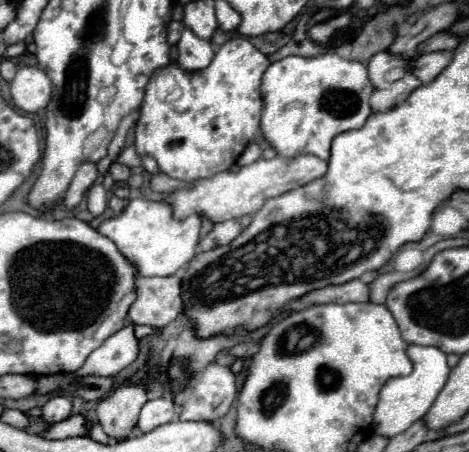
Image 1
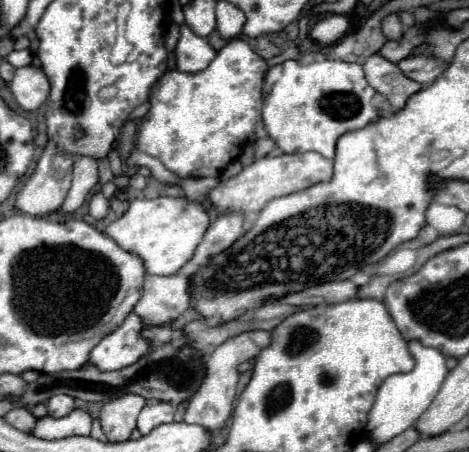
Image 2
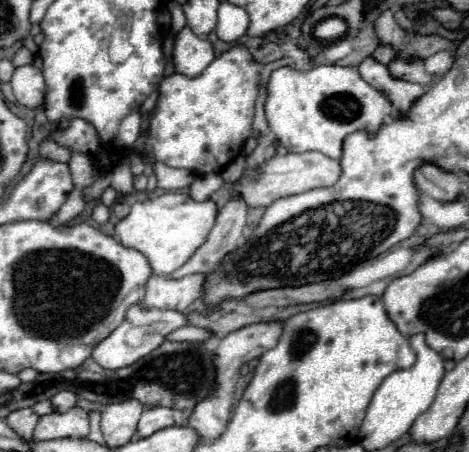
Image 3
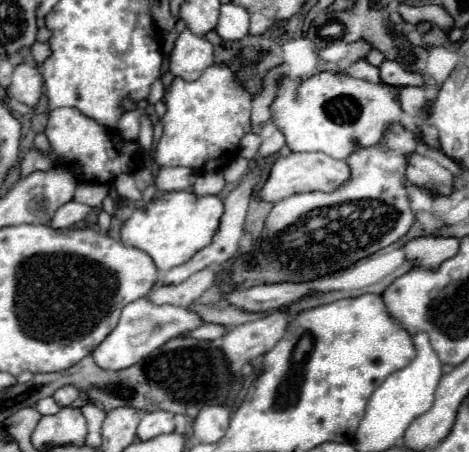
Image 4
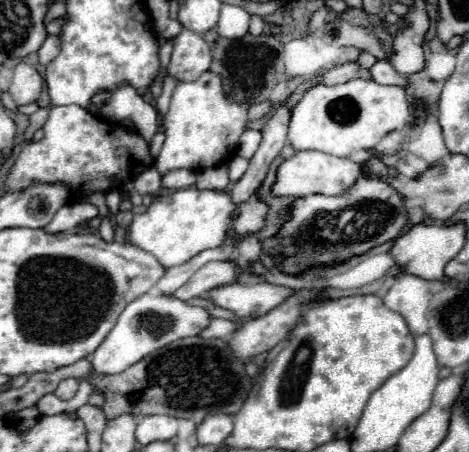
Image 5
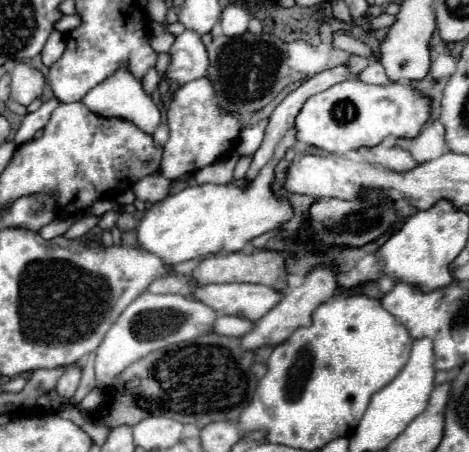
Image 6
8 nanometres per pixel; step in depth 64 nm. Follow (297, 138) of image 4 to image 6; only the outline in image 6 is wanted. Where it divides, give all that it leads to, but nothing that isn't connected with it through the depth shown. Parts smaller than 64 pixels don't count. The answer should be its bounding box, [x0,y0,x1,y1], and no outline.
[296,78,430,154]

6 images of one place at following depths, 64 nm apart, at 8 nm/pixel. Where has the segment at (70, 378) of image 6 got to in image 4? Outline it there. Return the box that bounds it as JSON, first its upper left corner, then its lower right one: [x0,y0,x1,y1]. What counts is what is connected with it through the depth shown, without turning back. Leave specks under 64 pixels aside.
[54,386,78,406]

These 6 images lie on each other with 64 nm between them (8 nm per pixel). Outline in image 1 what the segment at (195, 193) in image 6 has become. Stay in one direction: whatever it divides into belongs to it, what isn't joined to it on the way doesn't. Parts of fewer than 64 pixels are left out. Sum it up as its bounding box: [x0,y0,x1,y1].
[98,198,202,276]

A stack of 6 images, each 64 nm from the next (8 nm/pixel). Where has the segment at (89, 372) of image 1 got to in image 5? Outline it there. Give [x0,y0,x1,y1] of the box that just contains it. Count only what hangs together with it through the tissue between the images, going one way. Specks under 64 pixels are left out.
[92,294,210,374]

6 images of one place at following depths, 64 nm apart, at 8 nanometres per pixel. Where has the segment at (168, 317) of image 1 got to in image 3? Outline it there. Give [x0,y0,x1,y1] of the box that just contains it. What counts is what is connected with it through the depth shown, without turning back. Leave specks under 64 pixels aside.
[142,274,204,312]

